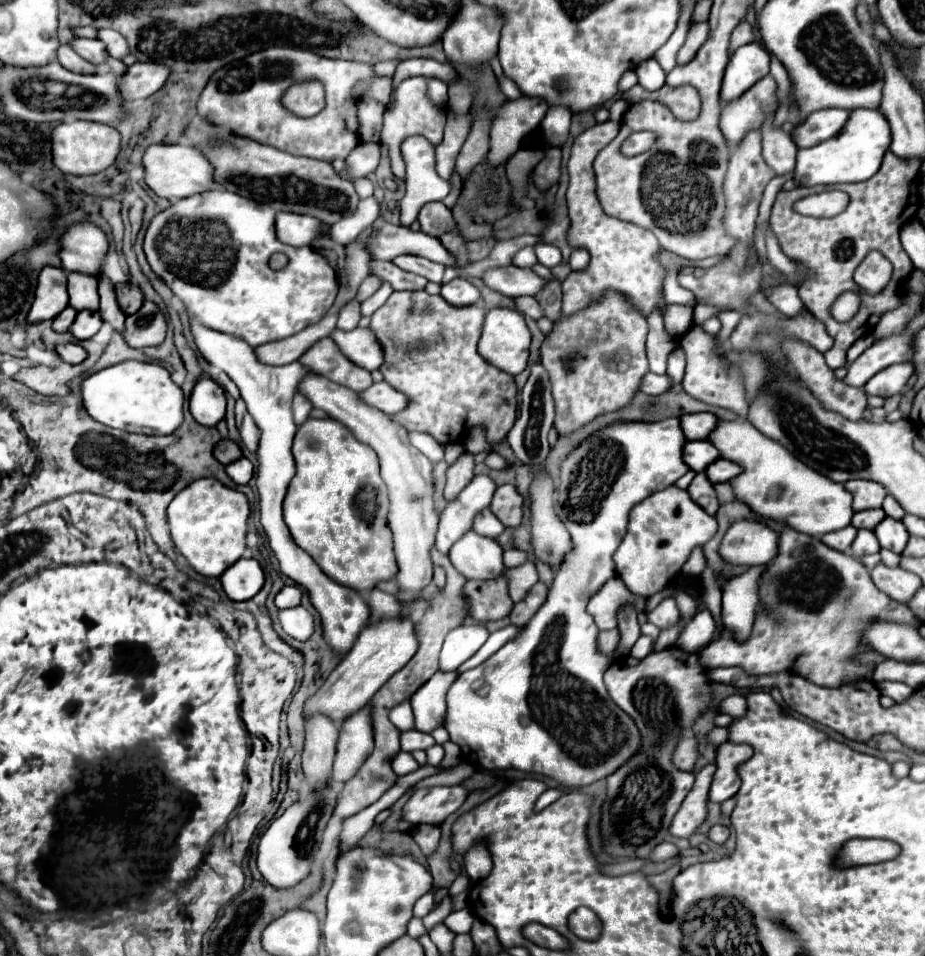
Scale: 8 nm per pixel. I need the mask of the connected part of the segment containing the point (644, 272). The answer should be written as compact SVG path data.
M604 122L596 124L584 130L572 144L572 154L568 160L568 174L570 174L570 186L566 192L568 200L568 210L570 210L570 232L568 232L568 242L572 248L586 248L590 252L590 264L584 270L570 272L570 276L564 280L562 290L564 290L564 304L562 304L562 314L570 316L588 304L592 304L606 288L614 288L624 292L630 302L642 310L642 314L650 314L652 308L664 310L666 302L660 296L660 288L664 282L664 268L654 260L654 254L660 252L660 244L656 242L656 236L650 230L644 230L632 222L616 220L608 216L600 200L596 196L596 178L592 170L592 162L596 154L608 146L616 138L618 124L616 122Z

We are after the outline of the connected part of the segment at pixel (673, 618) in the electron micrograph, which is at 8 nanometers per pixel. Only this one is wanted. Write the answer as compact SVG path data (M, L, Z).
M666 598L662 600L652 612L646 614L648 616L648 622L652 622L654 626L658 626L660 630L662 628L670 628L674 626L678 620L680 620L680 612L678 612L678 606L674 602L674 598Z

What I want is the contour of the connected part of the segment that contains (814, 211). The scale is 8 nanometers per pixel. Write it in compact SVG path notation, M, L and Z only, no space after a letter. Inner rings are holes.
M840 190L814 194L814 196L808 196L808 198L802 198L800 202L796 202L796 210L798 210L800 214L820 216L820 218L836 216L836 214L840 214L846 206L848 206L848 194L844 194L844 192L840 192Z

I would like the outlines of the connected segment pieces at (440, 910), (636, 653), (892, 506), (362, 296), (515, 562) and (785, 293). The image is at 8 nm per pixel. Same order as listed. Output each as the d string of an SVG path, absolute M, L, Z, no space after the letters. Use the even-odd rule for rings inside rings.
M444 898L430 914L426 914L426 916L422 918L422 920L424 920L424 926L430 930L434 924L442 922L450 912L452 912L452 902L450 902L450 898Z
M642 636L642 638L634 644L630 656L632 656L632 658L646 658L652 648L654 648L654 644L650 642L650 638L648 638L648 636Z
M888 496L886 500L884 500L884 506L882 506L882 510L886 512L886 516L890 516L890 518L898 518L898 520L902 520L904 518L904 508L892 498L892 496Z
M368 276L362 284L360 284L360 290L358 290L358 296L356 296L356 300L366 300L370 294L374 294L376 290L380 288L380 278L376 278L376 276Z
M510 548L503 553L503 563L505 568L513 568L523 564L528 558L528 554L517 548Z
M778 286L776 290L772 290L770 294L766 294L766 298L784 314L788 316L800 316L806 310L806 306L800 302L800 296L796 292L796 288L792 286Z

